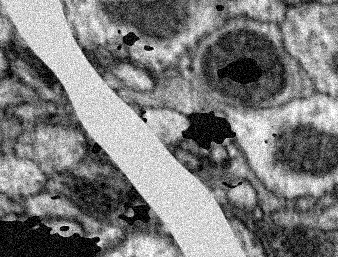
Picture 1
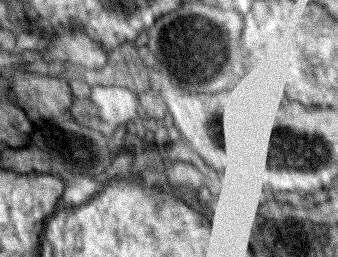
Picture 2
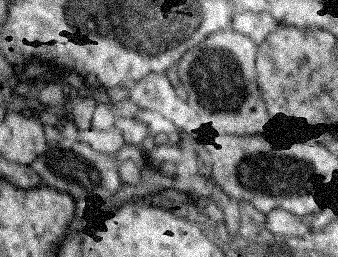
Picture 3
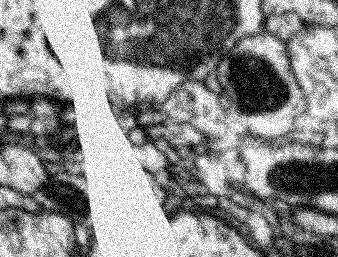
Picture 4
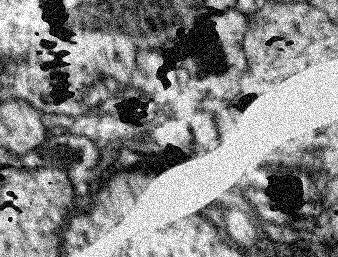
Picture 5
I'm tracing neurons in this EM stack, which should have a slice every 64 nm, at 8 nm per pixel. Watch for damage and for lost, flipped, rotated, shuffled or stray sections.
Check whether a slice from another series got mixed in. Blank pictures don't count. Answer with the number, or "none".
none

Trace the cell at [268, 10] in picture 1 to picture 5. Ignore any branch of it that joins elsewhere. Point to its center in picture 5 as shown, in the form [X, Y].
[247, 4]

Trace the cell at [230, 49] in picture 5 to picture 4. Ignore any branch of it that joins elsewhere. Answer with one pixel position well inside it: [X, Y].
[258, 75]

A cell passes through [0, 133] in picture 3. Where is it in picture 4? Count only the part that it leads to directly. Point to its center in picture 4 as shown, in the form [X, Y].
[21, 170]

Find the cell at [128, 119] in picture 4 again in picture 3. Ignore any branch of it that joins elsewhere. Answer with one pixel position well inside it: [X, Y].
[82, 111]

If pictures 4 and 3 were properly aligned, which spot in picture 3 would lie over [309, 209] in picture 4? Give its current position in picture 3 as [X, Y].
[272, 208]

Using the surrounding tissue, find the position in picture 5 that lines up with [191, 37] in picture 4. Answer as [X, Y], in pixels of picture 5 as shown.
[142, 1]

